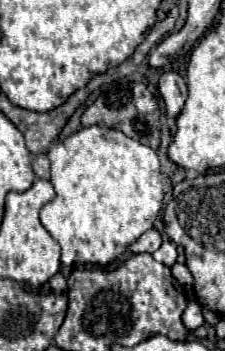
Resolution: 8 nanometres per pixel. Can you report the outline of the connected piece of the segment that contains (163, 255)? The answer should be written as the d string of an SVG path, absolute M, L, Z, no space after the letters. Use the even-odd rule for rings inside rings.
M164 236L162 246L160 246L158 252L152 254L152 256L154 256L154 260L158 260L158 262L162 262L162 264L174 266L174 262L176 262L176 244Z

